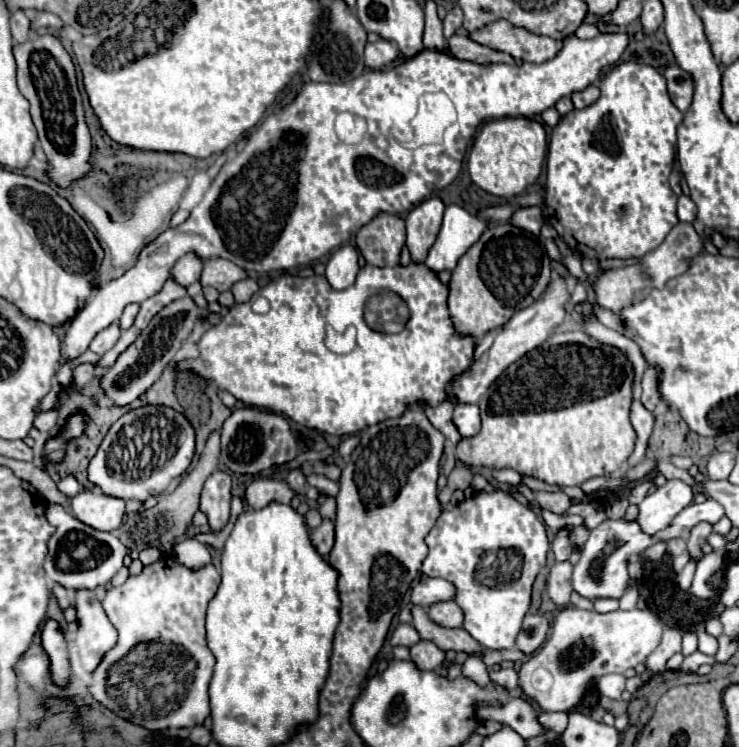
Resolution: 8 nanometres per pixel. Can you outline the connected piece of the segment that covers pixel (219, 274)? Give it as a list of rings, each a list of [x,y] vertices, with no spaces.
[[[211,258],[203,262],[201,272],[201,286],[213,286],[219,292],[229,290],[235,282],[247,278],[245,270],[235,266],[233,262],[227,262],[225,258]]]

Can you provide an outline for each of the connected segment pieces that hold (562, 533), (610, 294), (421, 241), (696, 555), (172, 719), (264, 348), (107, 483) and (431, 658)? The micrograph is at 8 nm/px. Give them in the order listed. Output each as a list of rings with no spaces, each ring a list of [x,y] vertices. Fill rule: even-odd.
[[[559,530],[559,532],[555,534],[555,540],[553,540],[551,548],[553,548],[553,552],[555,552],[555,560],[557,560],[557,562],[569,560],[569,556],[571,556],[571,544],[569,544],[569,540],[567,540],[567,530]]]
[[[679,222],[663,240],[663,244],[659,248],[655,248],[653,252],[645,254],[637,264],[629,264],[629,266],[619,266],[619,268],[611,268],[611,270],[601,270],[593,282],[593,292],[595,292],[595,302],[579,302],[575,304],[575,312],[583,318],[583,320],[597,320],[593,314],[595,306],[619,312],[623,310],[623,306],[631,306],[631,302],[641,302],[643,298],[647,298],[647,294],[653,288],[663,288],[667,284],[667,280],[683,274],[687,270],[687,266],[691,264],[691,258],[703,254],[703,240],[697,234],[697,230],[693,228],[693,224],[689,222]]]
[[[427,198],[419,206],[415,206],[405,218],[407,248],[413,262],[423,262],[427,258],[427,252],[437,240],[437,234],[441,230],[443,210],[445,206],[439,198]]]
[[[701,522],[701,524],[697,524],[697,526],[691,530],[691,536],[689,536],[689,540],[687,540],[687,552],[689,552],[691,560],[699,562],[699,560],[703,558],[701,546],[707,542],[707,536],[709,536],[711,532],[713,532],[713,530],[711,530],[711,524],[707,524],[707,522]]]
[[[161,556],[139,576],[129,576],[125,584],[107,590],[103,608],[119,632],[119,642],[93,672],[93,698],[147,730],[203,724],[211,712],[207,688],[215,666],[205,640],[205,610],[219,582],[213,564],[191,570],[173,556]],[[139,644],[147,648],[135,648]]]
[[[411,262],[407,268],[405,268],[405,266],[377,268],[377,266],[367,264],[365,268],[359,270],[359,276],[357,276],[355,284],[353,284],[351,288],[347,288],[347,290],[341,290],[341,292],[333,290],[333,288],[329,286],[329,282],[327,282],[325,276],[297,278],[297,276],[285,274],[285,276],[281,276],[281,278],[269,282],[265,288],[261,288],[259,294],[261,294],[263,298],[267,298],[269,304],[271,304],[271,308],[269,308],[267,314],[255,314],[255,312],[251,310],[251,302],[235,304],[235,306],[223,316],[223,320],[221,320],[217,326],[211,326],[211,328],[201,336],[201,340],[197,342],[199,358],[183,358],[183,360],[175,362],[173,368],[175,368],[177,372],[189,370],[189,372],[201,376],[201,378],[207,380],[211,386],[215,386],[215,388],[219,388],[219,390],[223,390],[223,392],[231,392],[237,400],[241,400],[241,402],[245,402],[245,404],[249,404],[249,406],[265,408],[265,410],[271,410],[271,412],[275,412],[275,414],[285,414],[287,418],[295,420],[297,424],[301,424],[301,426],[305,426],[305,428],[315,428],[315,430],[319,430],[319,432],[343,436],[343,434],[355,434],[355,432],[359,432],[359,430],[365,430],[367,426],[373,426],[373,424],[383,422],[383,420],[387,420],[387,418],[397,418],[397,416],[401,416],[407,408],[417,406],[419,400],[425,400],[425,402],[429,402],[431,406],[437,406],[439,402],[447,400],[447,390],[449,390],[451,382],[457,378],[457,374],[463,372],[463,370],[467,370],[469,364],[471,364],[471,354],[473,354],[473,348],[475,348],[475,338],[471,338],[471,336],[459,338],[459,336],[455,334],[453,324],[451,324],[451,320],[447,318],[447,294],[449,294],[449,288],[443,286],[443,284],[437,280],[437,274],[431,272],[425,264],[413,264],[413,262]],[[381,290],[391,290],[391,292],[395,292],[397,296],[401,296],[401,298],[405,300],[405,304],[407,304],[407,308],[409,308],[409,318],[407,318],[407,322],[405,322],[405,326],[403,326],[403,330],[401,330],[399,334],[379,334],[377,330],[369,328],[367,322],[365,322],[365,318],[363,318],[365,302],[367,302],[373,294],[379,294]],[[327,322],[345,322],[345,324],[355,326],[355,328],[357,328],[357,346],[355,346],[355,350],[351,350],[347,356],[331,356],[331,350],[327,350],[327,348],[323,346],[323,324],[327,324]]]
[[[141,406],[121,416],[103,438],[97,454],[91,458],[87,478],[103,494],[121,500],[141,500],[165,492],[191,464],[195,452],[195,430],[183,414],[165,406]],[[141,438],[139,450],[135,440]],[[135,458],[135,462],[133,462]]]
[[[421,640],[419,644],[411,646],[411,662],[419,666],[419,670],[437,670],[445,660],[445,652],[439,650],[433,642]]]

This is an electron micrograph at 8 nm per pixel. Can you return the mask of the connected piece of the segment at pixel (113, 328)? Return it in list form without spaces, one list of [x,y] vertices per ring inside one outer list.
[[[115,322],[115,324],[111,324],[109,328],[101,330],[101,332],[93,338],[89,350],[93,350],[95,354],[105,354],[107,350],[113,348],[113,344],[119,340],[119,336],[121,336],[121,328],[119,328],[119,324]]]

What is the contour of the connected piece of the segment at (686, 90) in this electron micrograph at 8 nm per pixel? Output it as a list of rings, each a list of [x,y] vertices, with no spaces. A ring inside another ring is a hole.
[[[669,66],[665,70],[665,80],[667,80],[667,88],[669,88],[669,96],[673,100],[673,104],[685,112],[691,102],[693,102],[693,78],[691,74],[687,74],[685,70],[679,70],[679,66]]]

